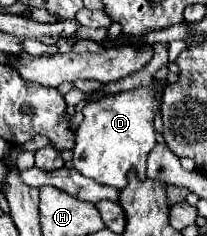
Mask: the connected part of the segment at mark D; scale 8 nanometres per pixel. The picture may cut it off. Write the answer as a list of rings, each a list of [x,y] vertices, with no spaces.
[[[155,86],[121,92],[93,100],[83,108],[83,122],[77,128],[77,140],[73,148],[73,166],[87,178],[103,186],[123,190],[127,186],[129,170],[135,170],[139,178],[145,178],[145,160],[155,146],[153,116],[159,102],[155,100]]]

